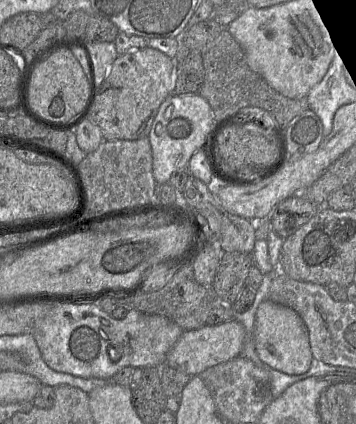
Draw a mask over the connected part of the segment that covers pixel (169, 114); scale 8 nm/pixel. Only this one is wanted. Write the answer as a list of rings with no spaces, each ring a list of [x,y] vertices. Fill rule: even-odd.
[[[173,93],[161,104],[148,134],[153,177],[157,184],[168,183],[178,170],[187,170],[190,158],[208,139],[216,122],[210,104],[198,93]]]

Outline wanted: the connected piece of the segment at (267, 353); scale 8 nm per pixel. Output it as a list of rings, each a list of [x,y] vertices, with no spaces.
[[[268,299],[261,302],[256,311],[252,337],[256,353],[265,366],[289,375],[308,371],[313,360],[309,333],[303,319],[293,309]]]

